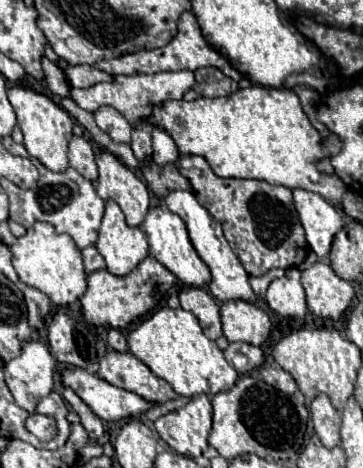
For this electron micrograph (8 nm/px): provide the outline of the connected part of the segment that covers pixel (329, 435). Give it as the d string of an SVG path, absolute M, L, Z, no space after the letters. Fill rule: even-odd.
M320 394L310 404L310 416L314 422L314 430L320 438L320 442L326 448L334 448L340 444L340 424L342 414L332 406L330 398L326 394Z

